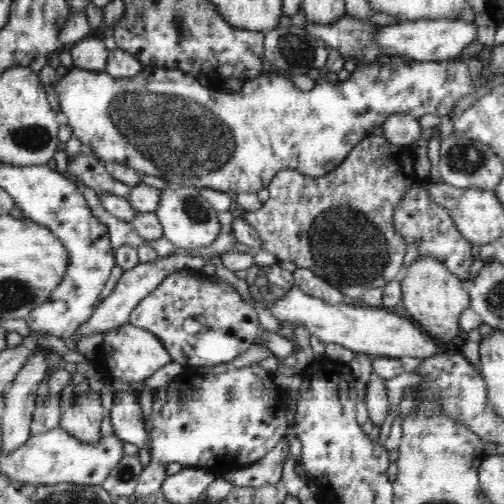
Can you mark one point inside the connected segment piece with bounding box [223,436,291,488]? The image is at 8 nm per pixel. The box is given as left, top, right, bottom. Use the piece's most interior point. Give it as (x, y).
(269, 470)

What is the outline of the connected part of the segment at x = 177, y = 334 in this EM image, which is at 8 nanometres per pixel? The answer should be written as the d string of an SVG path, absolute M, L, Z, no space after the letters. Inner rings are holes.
M178 269L166 278L129 316L128 324L153 333L166 346L172 361L182 366L204 367L228 363L244 354L259 334L259 318L236 288L224 282L206 281L196 269Z

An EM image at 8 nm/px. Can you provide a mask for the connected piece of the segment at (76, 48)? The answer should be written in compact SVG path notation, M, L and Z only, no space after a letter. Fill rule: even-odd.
M87 38L69 46L73 68L87 71L103 71L108 62L109 50L103 40Z

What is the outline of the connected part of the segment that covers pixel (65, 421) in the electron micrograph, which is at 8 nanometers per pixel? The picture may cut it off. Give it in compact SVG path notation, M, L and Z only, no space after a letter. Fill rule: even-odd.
M86 390L84 394L76 395L74 404L62 414L59 426L78 440L96 444L102 438L102 418L104 408L100 394Z

